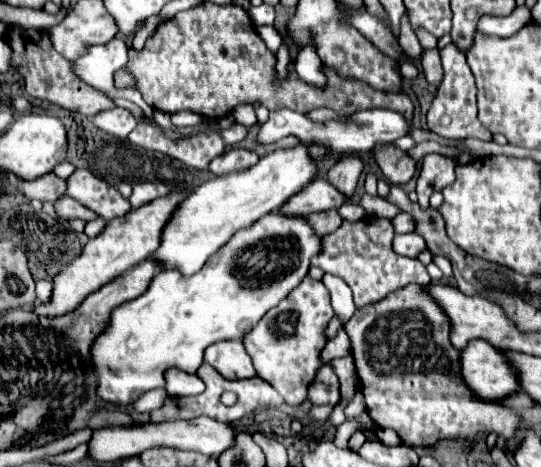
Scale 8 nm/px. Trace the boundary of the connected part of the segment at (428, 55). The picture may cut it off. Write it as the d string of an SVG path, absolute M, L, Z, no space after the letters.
M424 50L424 54L422 54L422 74L428 80L428 84L440 86L444 72L442 72L438 50Z

